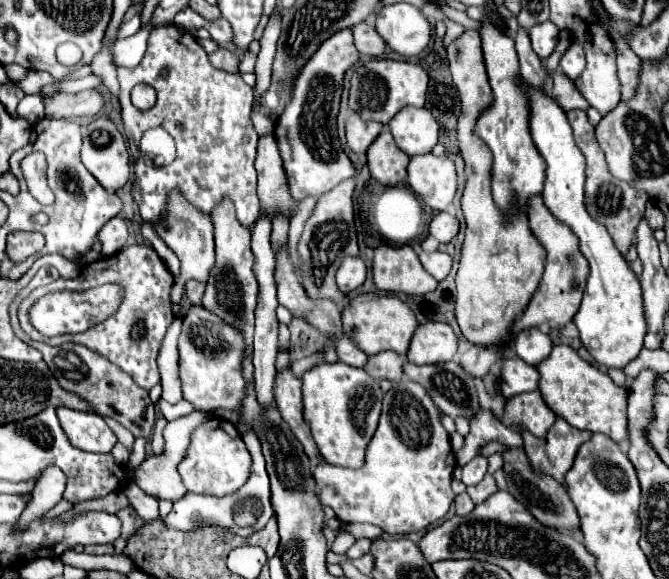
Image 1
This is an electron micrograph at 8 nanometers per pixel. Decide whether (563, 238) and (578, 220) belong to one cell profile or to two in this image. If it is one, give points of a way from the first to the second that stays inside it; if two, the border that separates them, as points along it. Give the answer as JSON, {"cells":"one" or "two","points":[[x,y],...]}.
{"cells":"two","points":[[549,213],[552,213],[553,217],[557,218],[557,221],[563,222],[569,226],[569,229],[573,230],[580,243],[581,253],[585,256]]}

